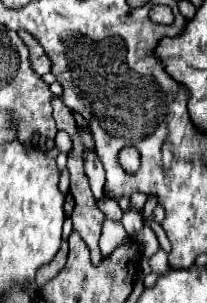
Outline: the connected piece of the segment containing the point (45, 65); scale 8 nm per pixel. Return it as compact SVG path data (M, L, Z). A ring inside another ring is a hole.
M18 32L18 34L24 38L24 42L26 42L28 48L30 48L30 64L32 64L32 70L34 70L38 76L44 76L44 74L50 70L50 62L48 62L48 58L46 58L44 50L38 46L38 42L36 42L28 32Z

